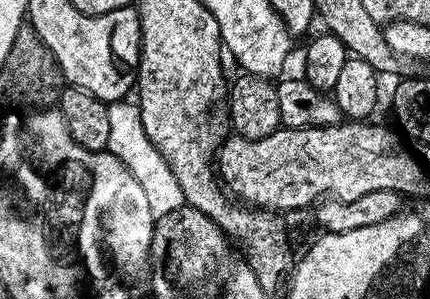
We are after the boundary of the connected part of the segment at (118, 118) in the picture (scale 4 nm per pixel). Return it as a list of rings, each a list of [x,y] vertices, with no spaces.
[[[128,102],[108,104],[108,116],[110,117],[108,150],[114,157],[118,157],[118,161],[122,161],[122,165],[126,165],[126,169],[130,169],[130,173],[134,173],[134,181],[142,185],[153,220],[161,219],[166,217],[166,213],[174,213],[174,209],[185,206],[182,185],[178,185],[178,177],[162,157],[162,153],[158,153],[150,137],[146,137],[146,129],[142,129],[139,106],[135,102]]]

